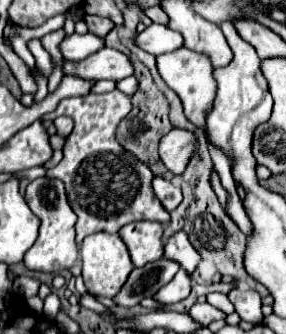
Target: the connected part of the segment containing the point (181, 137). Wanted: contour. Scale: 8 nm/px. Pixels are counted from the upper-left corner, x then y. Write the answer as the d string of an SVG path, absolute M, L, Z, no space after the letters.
M174 128L160 140L160 158L174 174L182 174L188 160L196 154L198 140L190 130Z

